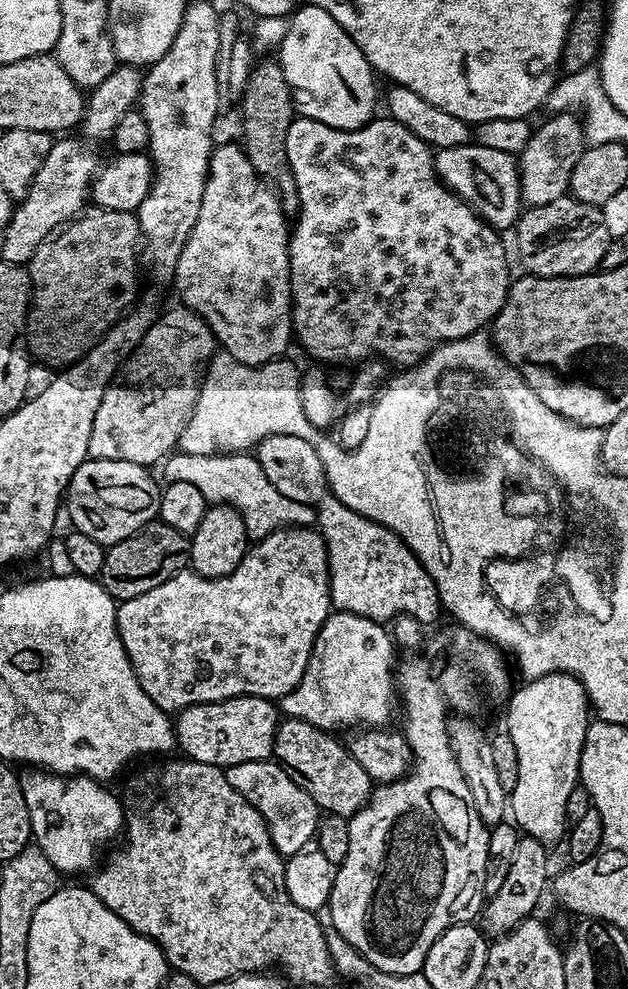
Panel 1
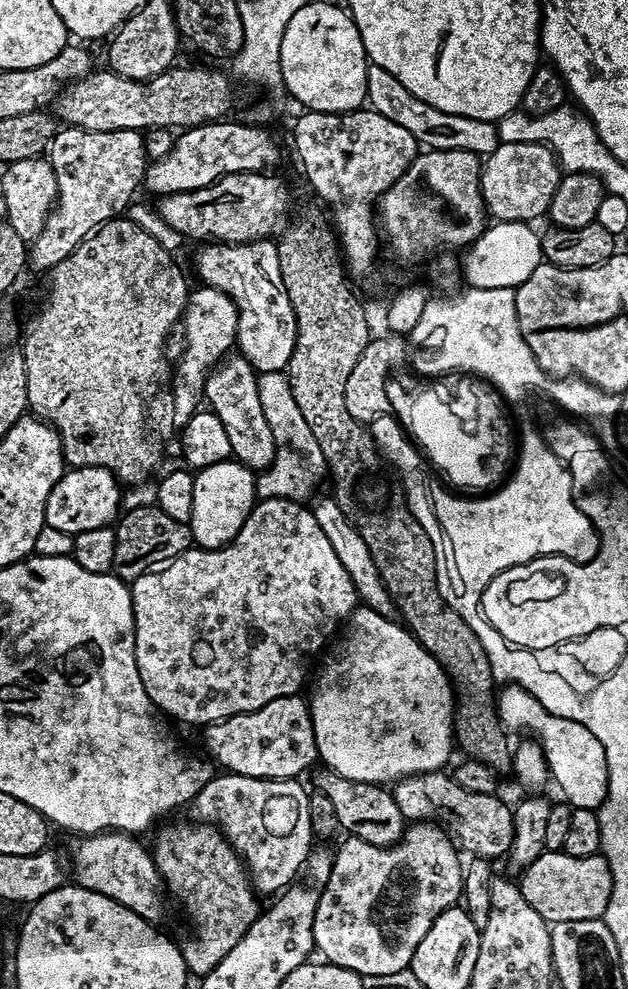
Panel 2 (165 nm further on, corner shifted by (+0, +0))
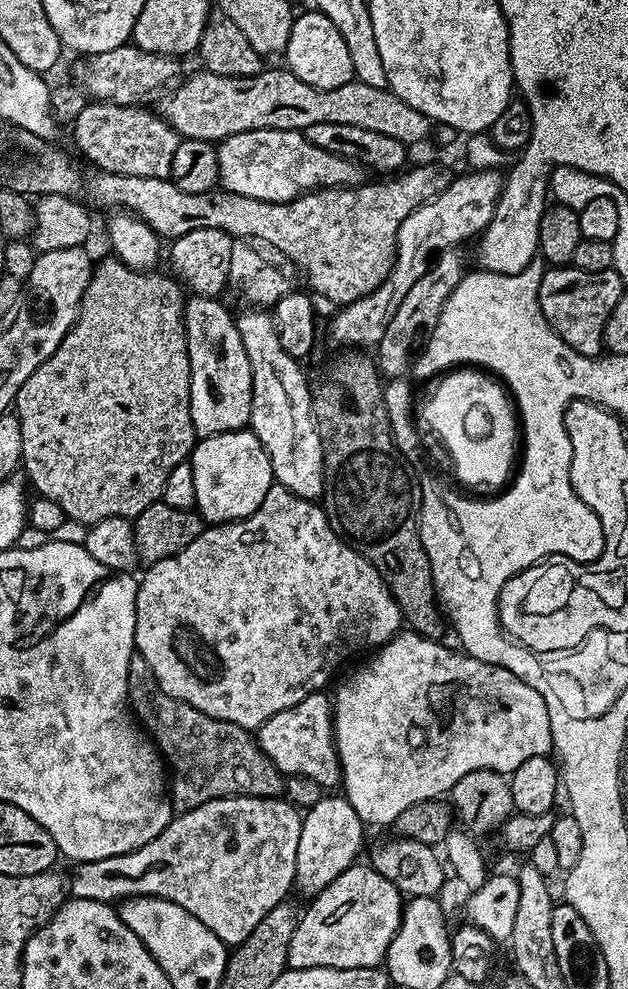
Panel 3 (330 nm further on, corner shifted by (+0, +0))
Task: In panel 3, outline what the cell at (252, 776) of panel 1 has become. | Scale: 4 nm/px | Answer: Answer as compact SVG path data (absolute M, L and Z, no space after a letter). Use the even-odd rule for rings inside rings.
M227 796L226 798L211 800L189 812L181 812L173 815L172 820L166 826L166 830L162 830L162 834L158 834L158 838L146 842L146 846L142 846L138 850L127 852L126 854L118 854L114 858L98 858L97 860L85 860L77 863L73 867L76 869L72 872L72 880L70 876L70 892L78 900L102 900L105 902L119 902L127 900L130 896L157 896L158 898L166 898L170 902L182 906L182 910L190 910L190 914L194 914L194 918L198 918L198 922L202 922L202 926L210 929L225 946L235 946L250 935L254 930L254 926L258 926L258 922L262 922L262 918L266 918L266 914L270 914L270 910L274 910L274 906L285 903L287 896L284 895L288 891L290 893L293 891L296 883L298 834L302 834L301 819L301 809L295 808L284 798L274 796L270 798Z

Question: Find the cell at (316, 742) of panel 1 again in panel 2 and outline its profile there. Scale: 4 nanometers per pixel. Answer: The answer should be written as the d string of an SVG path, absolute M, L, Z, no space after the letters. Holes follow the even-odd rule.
M320 770L316 776L315 791L326 794L334 810L338 814L338 822L341 829L348 836L357 836L370 846L379 848L391 848L400 841L404 835L406 821L402 810L398 810L398 802L394 802L391 791L387 787L378 784L362 784L342 778L336 772Z

